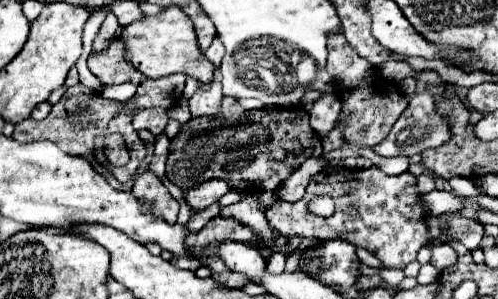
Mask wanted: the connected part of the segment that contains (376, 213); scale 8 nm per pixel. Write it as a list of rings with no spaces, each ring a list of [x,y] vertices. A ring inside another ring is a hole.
[[[327,167],[311,177],[307,193],[297,203],[287,203],[277,199],[267,207],[265,217],[279,235],[291,239],[293,235],[305,239],[345,239],[355,247],[363,247],[375,253],[385,269],[405,269],[415,261],[417,251],[429,241],[429,229],[425,223],[425,209],[417,193],[417,177],[409,171],[389,177],[381,169],[347,169],[347,167]],[[317,195],[329,195],[335,199],[335,213],[329,219],[309,213],[307,205]]]

